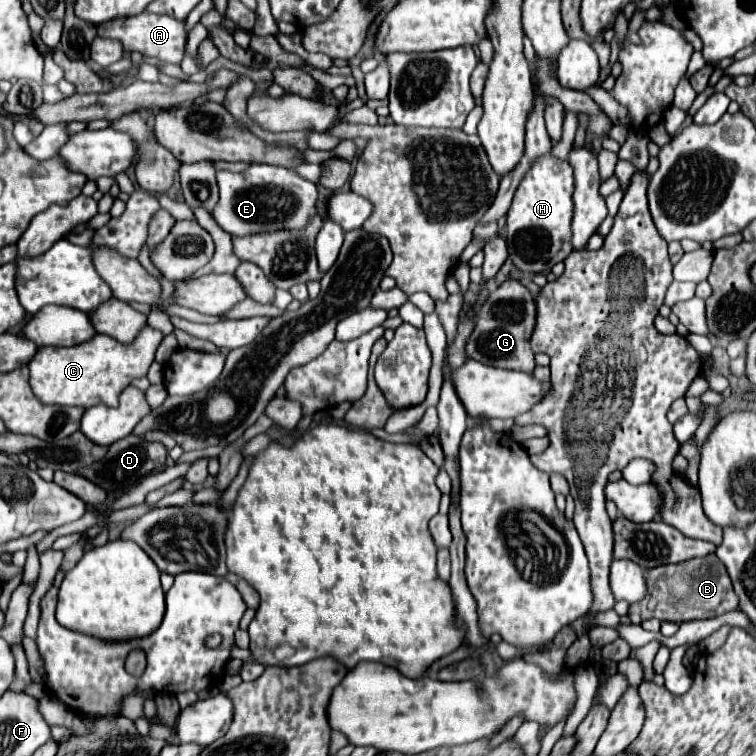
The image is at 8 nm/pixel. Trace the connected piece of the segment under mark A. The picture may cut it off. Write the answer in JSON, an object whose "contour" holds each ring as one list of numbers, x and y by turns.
{"contour":[[139,13,139,15,133,15,133,17,125,17,125,19,115,19,115,21,103,23,103,25,97,27,97,33,99,33,99,37,119,39,125,49,139,51,141,55,157,57,157,59,169,61,169,63,181,63,181,59,185,55,185,45,187,45,185,21,175,19,171,15]]}

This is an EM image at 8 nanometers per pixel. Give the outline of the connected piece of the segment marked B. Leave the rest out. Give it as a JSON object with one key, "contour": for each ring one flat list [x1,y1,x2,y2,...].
{"contour":[[717,555,695,557,679,565,661,565,647,573,647,597,641,603,629,607,631,623,639,623,651,617,659,621,685,623,691,619,709,619,737,609,737,595,731,579]]}

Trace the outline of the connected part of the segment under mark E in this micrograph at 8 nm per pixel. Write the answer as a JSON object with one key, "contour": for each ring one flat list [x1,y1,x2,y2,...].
{"contour":[[255,163,241,173,219,171,217,183,221,197,213,209,213,219,223,231,235,237,271,233,281,229,297,231,307,227,307,223,311,223,311,219,317,215,317,185,285,167]]}

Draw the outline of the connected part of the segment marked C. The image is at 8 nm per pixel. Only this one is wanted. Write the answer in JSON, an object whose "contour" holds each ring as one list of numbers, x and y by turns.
{"contour":[[149,325,139,333,139,337,131,343,131,345,123,345,107,335,95,335,91,341,85,341,81,345,75,347,39,347,39,351,35,353,35,359,29,361,29,385,33,395,47,405,73,405,73,407,93,407,99,403,117,405,117,397,119,393,137,377,145,377,149,365,155,359,155,351,161,343,163,335,157,329,151,329]]}

